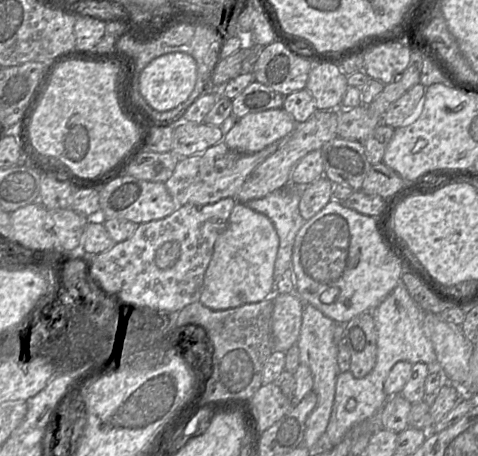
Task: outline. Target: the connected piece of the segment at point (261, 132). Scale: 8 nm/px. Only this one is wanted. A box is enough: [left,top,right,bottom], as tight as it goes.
[223,108,297,154]

